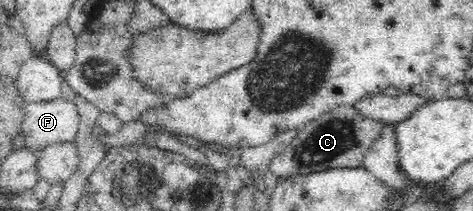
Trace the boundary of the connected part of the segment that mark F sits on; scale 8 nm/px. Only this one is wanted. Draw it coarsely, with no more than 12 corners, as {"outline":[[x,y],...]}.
{"outline":[[67,99],[29,102],[21,133],[39,154],[74,142],[78,108]]}

